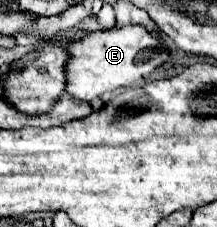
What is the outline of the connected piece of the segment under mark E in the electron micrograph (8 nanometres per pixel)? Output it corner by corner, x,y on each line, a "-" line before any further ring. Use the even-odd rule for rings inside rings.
125,26
87,34
83,40
73,42
67,48
67,56
65,94
79,102
91,102
93,98
123,86
145,86
149,74
171,58
171,52
163,40
153,38
143,26

